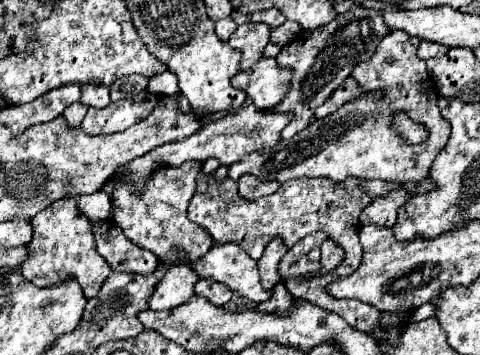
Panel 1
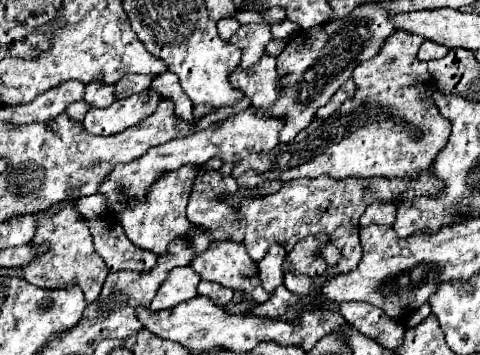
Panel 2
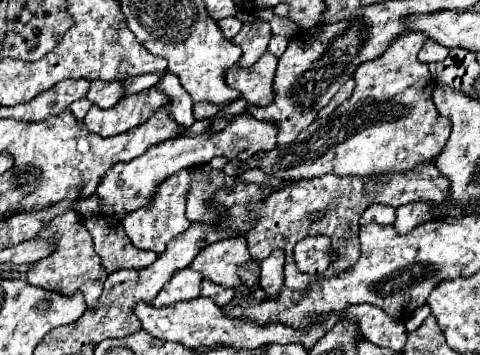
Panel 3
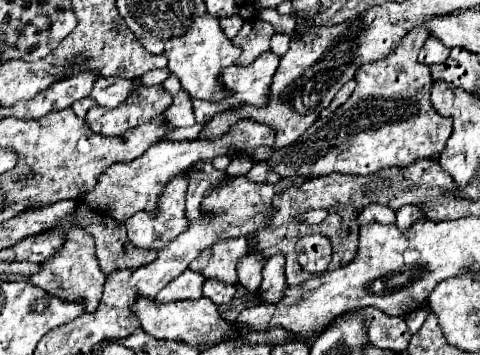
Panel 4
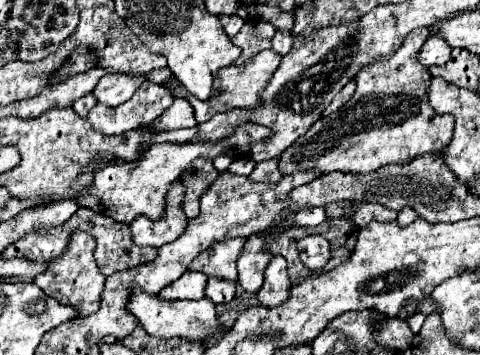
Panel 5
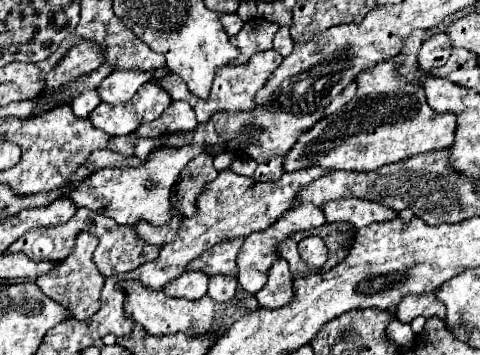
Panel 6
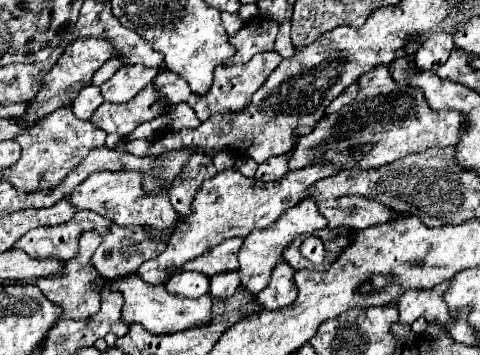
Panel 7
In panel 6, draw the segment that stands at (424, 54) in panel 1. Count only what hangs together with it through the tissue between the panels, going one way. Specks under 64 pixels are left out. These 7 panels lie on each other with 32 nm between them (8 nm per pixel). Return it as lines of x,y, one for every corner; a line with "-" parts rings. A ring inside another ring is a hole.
434,32
424,40
424,44
418,52
418,66
422,70
440,68
446,64
450,52
452,52
450,38
444,32

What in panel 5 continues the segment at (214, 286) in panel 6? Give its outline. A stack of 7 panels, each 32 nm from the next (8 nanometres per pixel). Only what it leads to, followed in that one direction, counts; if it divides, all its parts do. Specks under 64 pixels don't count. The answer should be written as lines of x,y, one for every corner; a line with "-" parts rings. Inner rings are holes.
208,278
208,286
206,286
206,296
214,302
214,304
224,304
230,302
236,294
236,282
234,280
222,280
222,278

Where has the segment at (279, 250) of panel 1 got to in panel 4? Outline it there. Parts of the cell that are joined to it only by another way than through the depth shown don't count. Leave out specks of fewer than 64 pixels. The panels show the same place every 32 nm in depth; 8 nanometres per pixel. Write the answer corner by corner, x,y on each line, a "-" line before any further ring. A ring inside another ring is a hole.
274,254
266,260
262,270
262,286
258,290
260,302
266,304
278,304
284,298
284,290
288,288
286,276
284,276
284,256

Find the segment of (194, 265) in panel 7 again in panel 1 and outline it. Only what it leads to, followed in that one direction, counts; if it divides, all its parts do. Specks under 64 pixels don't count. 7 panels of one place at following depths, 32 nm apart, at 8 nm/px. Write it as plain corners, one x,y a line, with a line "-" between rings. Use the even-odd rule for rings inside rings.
232,242
214,244
202,258
198,258
196,274
206,280
216,280
256,304
272,296
272,292
264,290
260,284
256,262

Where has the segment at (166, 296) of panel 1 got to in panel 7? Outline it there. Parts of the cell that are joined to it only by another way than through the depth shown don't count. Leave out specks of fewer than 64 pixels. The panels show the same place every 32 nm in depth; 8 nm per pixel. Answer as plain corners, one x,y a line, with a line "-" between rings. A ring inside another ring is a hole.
182,272
182,274
172,276
166,282
166,288
172,294
180,294
180,296
188,296
188,298
200,298
200,296
208,294
210,278
204,274
196,274
196,272

